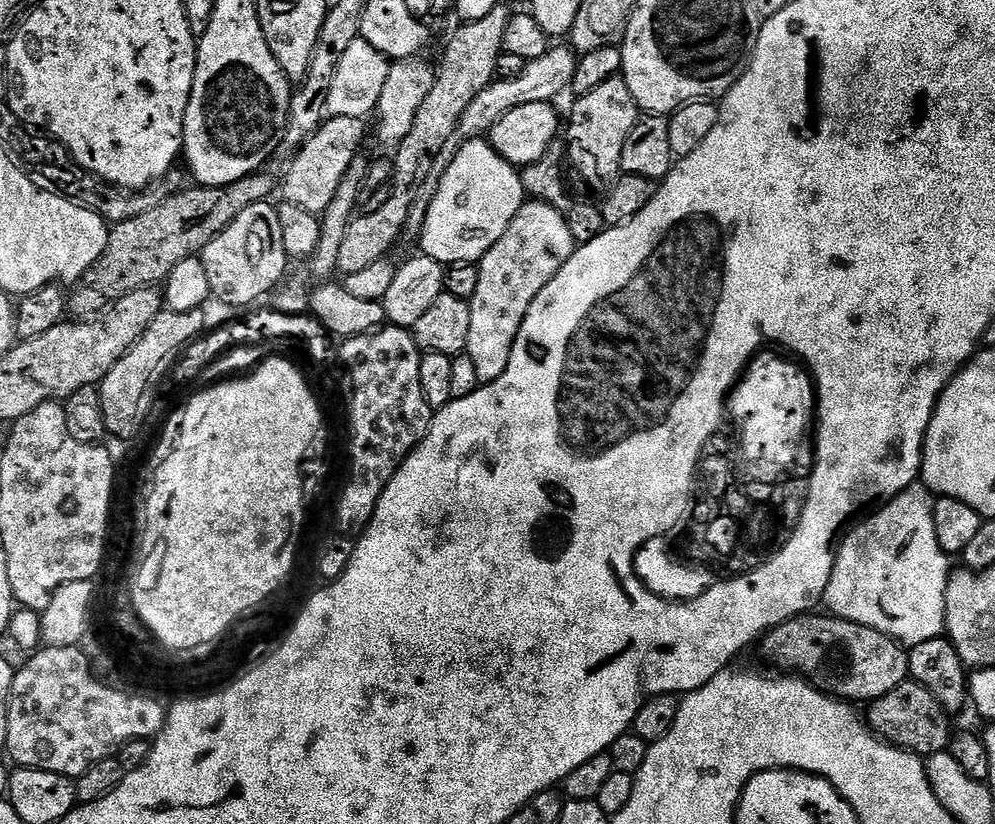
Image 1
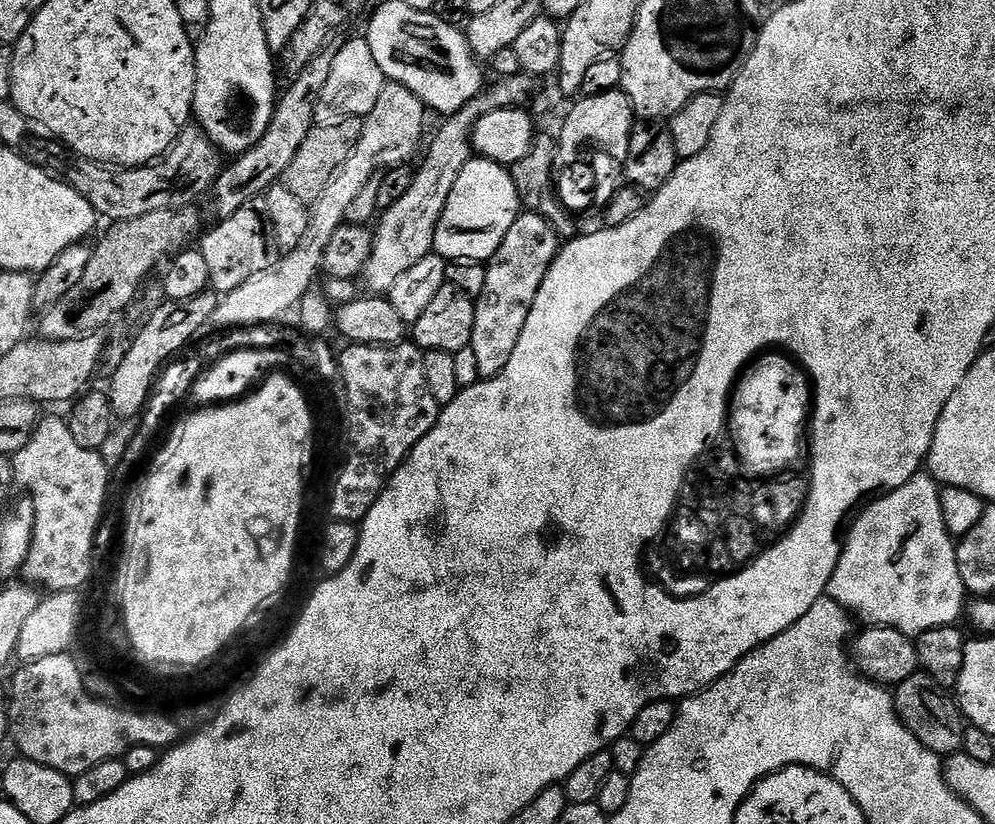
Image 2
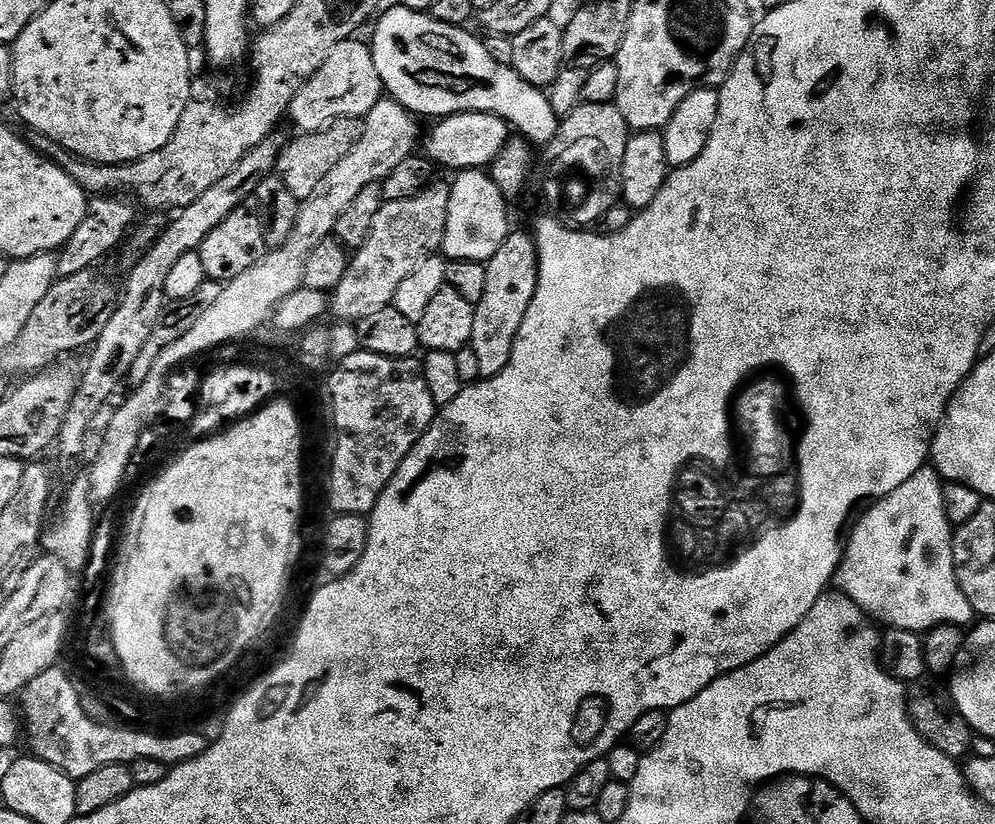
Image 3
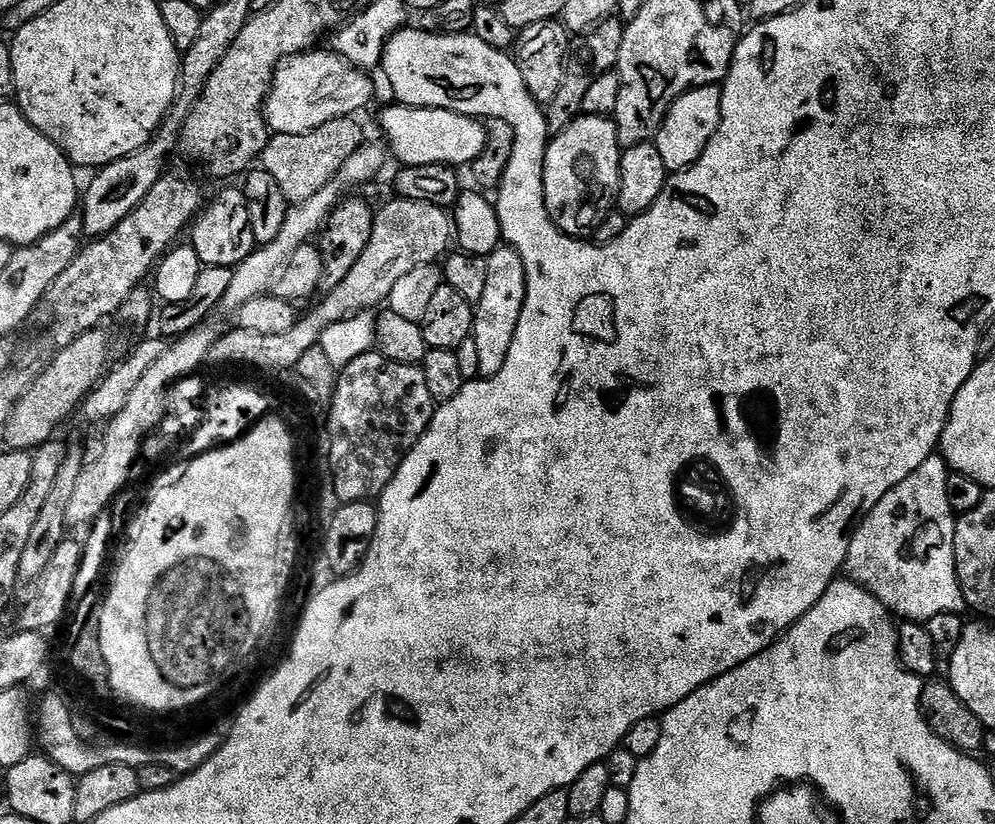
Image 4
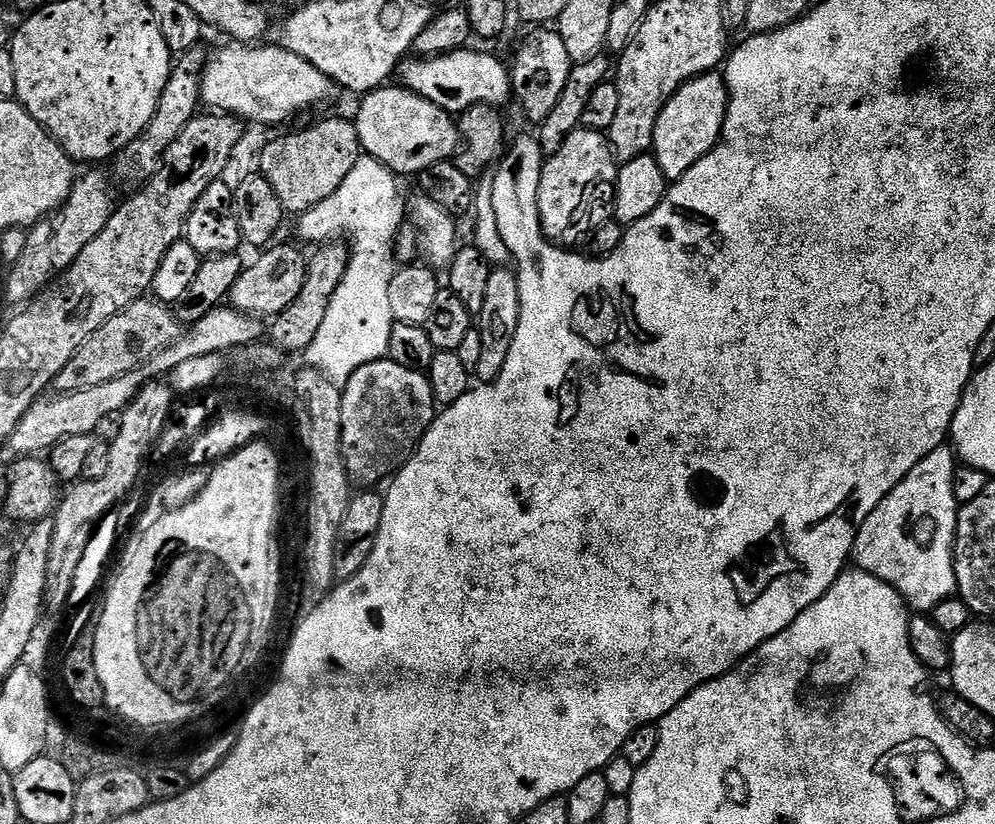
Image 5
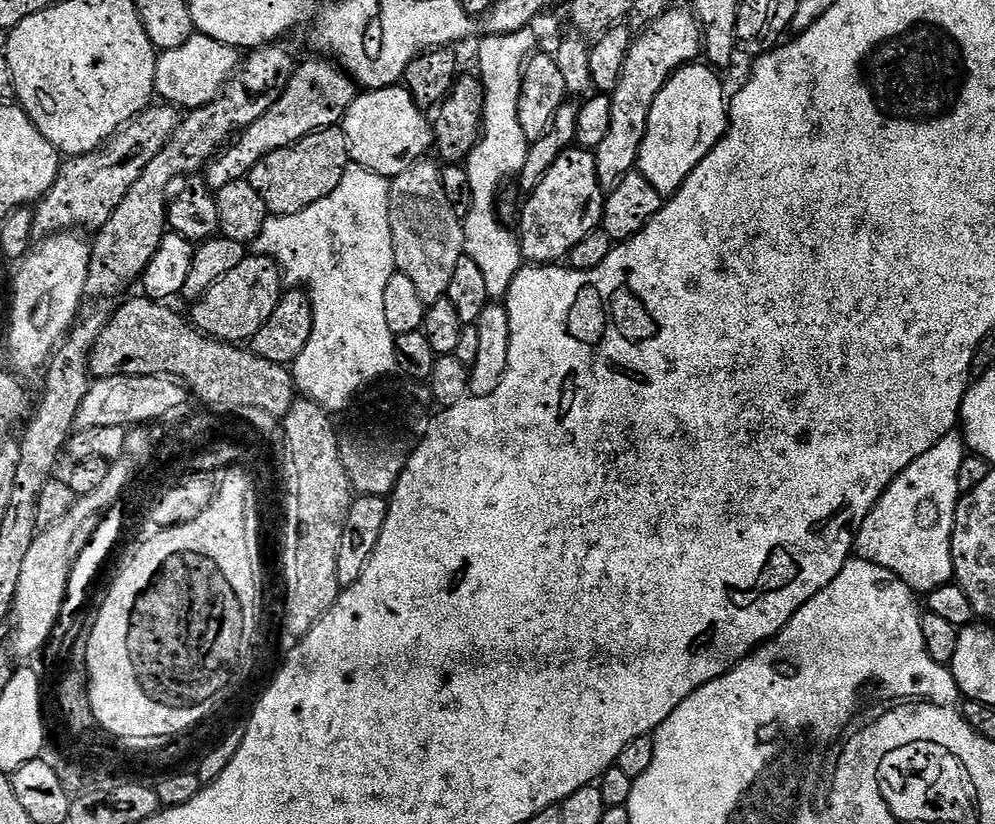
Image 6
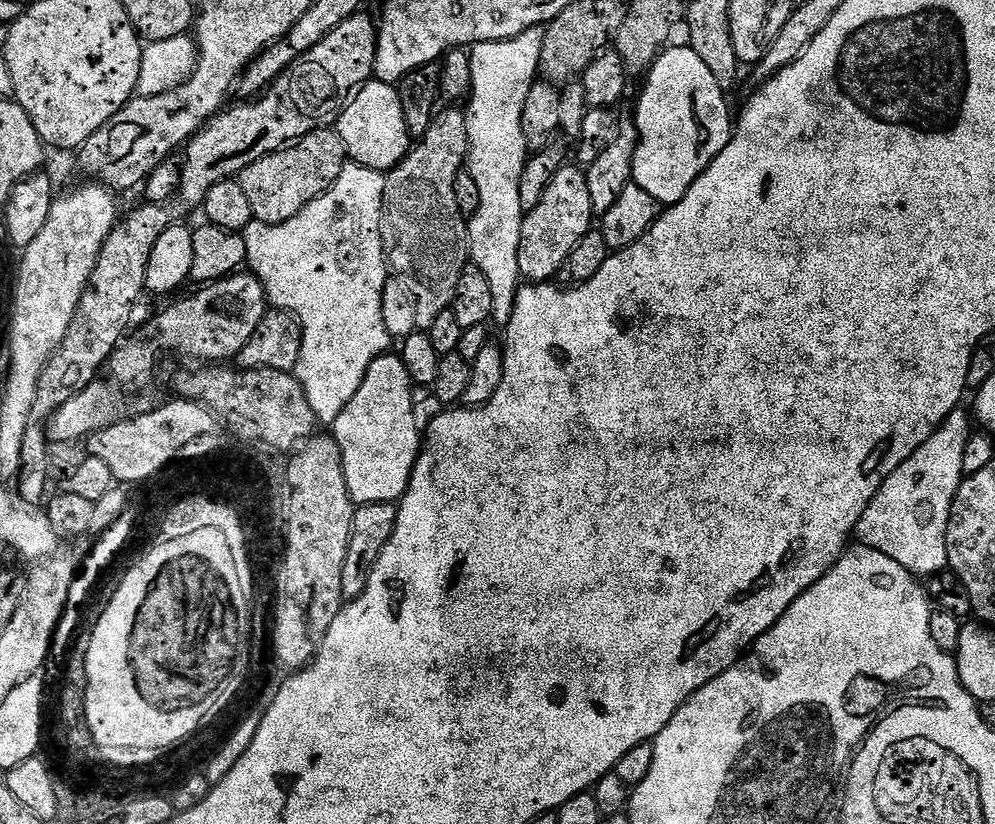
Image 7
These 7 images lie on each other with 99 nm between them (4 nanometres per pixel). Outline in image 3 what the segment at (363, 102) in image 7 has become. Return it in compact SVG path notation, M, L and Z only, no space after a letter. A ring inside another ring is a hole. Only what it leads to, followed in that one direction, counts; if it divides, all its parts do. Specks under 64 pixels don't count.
M456 110L437 119L433 124L436 125L429 130L428 137L425 140L423 137L422 148L428 159L441 169L487 169L494 162L494 158L498 158L502 146L510 139L510 126L502 118L489 112Z

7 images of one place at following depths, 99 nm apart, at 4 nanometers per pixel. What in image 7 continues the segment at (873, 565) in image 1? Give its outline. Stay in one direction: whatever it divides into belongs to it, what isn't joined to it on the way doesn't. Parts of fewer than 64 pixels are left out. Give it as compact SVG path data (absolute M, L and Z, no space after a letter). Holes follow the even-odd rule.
M964 410L950 413L943 426L925 444L918 446L890 478L886 478L870 506L866 506L866 514L862 514L854 533L863 547L878 550L878 554L886 554L886 558L894 558L898 566L917 578L935 576L948 568L946 530L952 503L965 477L962 453L974 431L970 416L969 420Z

